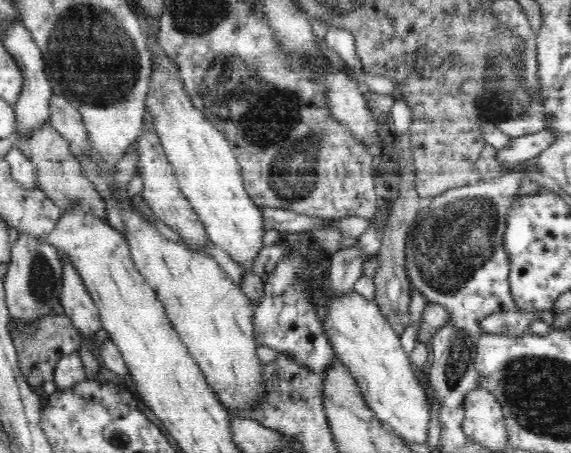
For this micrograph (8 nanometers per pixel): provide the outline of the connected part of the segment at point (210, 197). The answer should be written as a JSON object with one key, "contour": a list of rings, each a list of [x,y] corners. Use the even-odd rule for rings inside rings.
{"contour":[[[161,47],[152,49],[151,77],[145,107],[153,118],[153,128],[163,151],[174,169],[181,193],[189,200],[211,242],[227,251],[246,272],[263,249],[263,213],[249,197],[241,175],[240,165],[231,151],[229,140],[205,118],[184,91],[177,63]]]}

